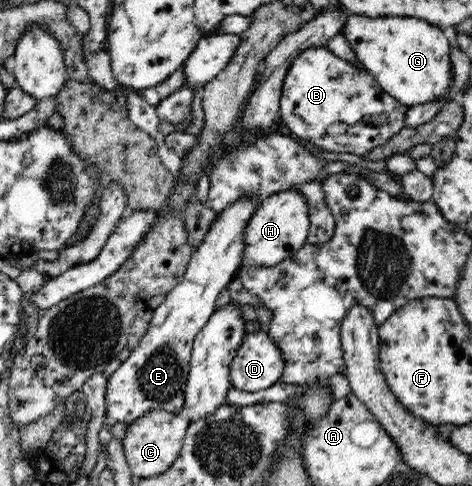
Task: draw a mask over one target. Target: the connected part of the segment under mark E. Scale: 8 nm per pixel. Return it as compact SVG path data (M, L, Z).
M242 194L222 212L216 212L216 218L210 224L206 236L191 254L182 282L178 282L165 294L165 300L153 310L148 331L136 350L107 380L106 409L108 418L113 422L129 424L156 410L185 415L185 388L194 340L208 318L214 314L218 294L243 265L245 228L261 202L262 198L257 194Z

